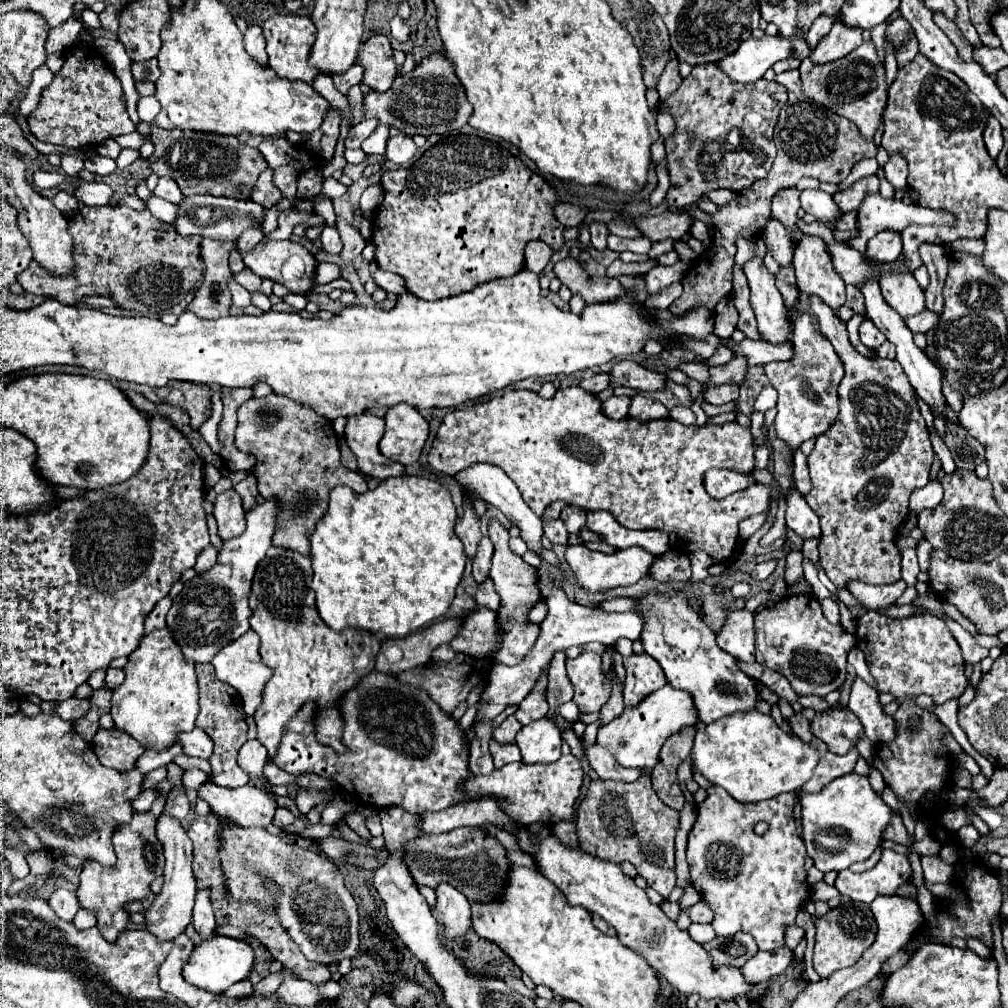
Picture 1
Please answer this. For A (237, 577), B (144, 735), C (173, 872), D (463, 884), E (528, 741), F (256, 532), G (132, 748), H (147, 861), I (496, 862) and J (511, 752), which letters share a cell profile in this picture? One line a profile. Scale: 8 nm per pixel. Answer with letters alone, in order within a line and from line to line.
A F
B
C
D I
E
G
H
J

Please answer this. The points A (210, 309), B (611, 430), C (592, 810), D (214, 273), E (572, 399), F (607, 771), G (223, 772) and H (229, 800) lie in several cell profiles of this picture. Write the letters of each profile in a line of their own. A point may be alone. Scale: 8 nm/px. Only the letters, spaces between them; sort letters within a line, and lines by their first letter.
A D
B E
C
F
G
H

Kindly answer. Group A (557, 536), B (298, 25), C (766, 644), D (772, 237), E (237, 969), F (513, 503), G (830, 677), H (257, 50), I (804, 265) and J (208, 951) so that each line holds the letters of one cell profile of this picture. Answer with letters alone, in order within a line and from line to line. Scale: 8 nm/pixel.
A
B
C G
D
E J
F
H
I

